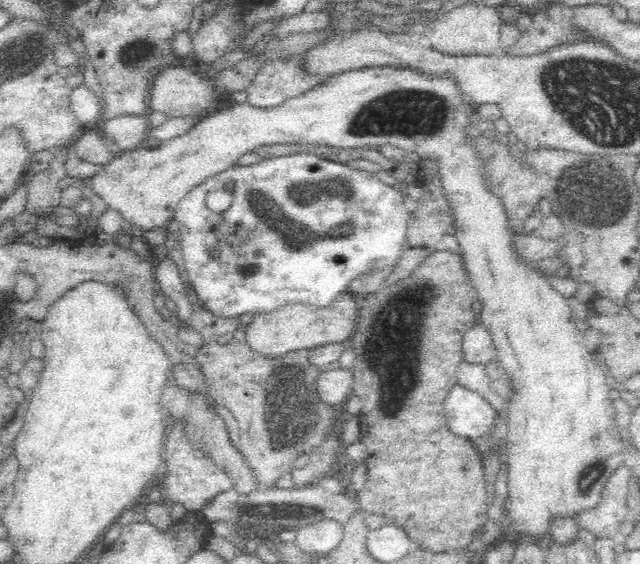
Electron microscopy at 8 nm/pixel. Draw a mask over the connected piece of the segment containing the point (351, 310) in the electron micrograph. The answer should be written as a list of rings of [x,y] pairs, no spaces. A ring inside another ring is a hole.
[[[347,291],[326,307],[288,304],[270,313],[256,314],[245,329],[247,344],[262,355],[282,355],[289,351],[314,349],[328,343],[346,343],[357,323],[358,297]]]

